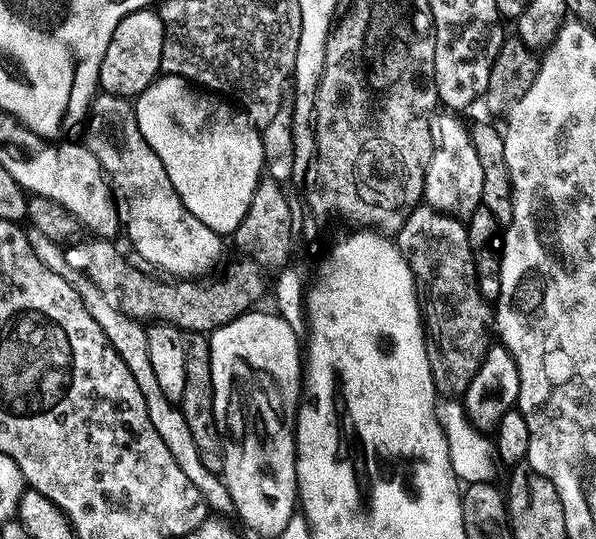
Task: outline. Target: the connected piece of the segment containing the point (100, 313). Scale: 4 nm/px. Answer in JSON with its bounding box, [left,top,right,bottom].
[27,226,234,516]

